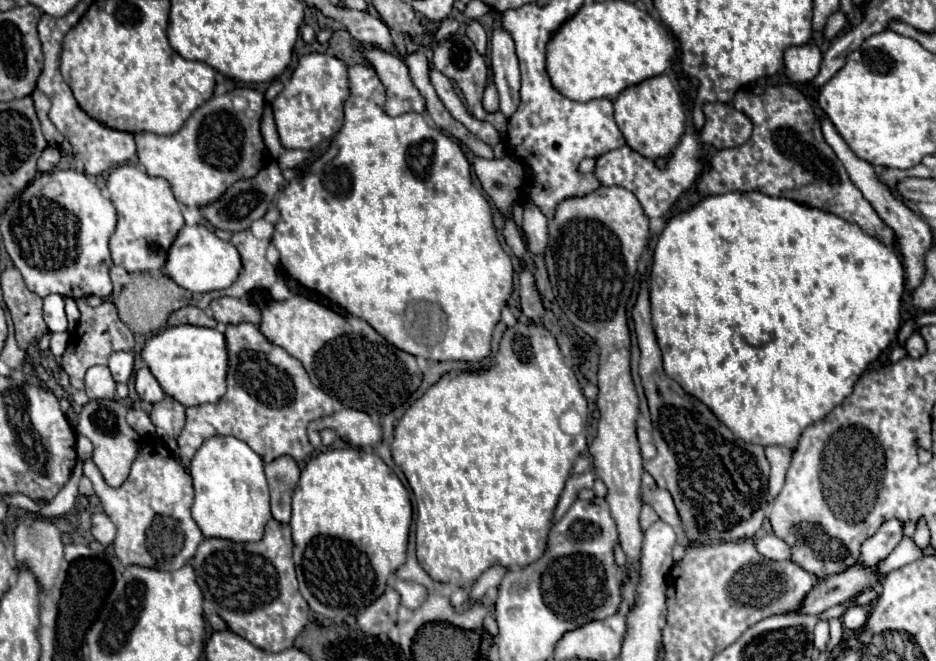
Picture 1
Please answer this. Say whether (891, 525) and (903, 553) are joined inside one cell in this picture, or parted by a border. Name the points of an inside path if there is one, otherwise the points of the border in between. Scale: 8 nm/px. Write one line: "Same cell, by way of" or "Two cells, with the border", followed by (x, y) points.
Two cells, with the border (877, 567), (882, 560), (885, 560), (894, 551), (894, 548), (905, 537)

